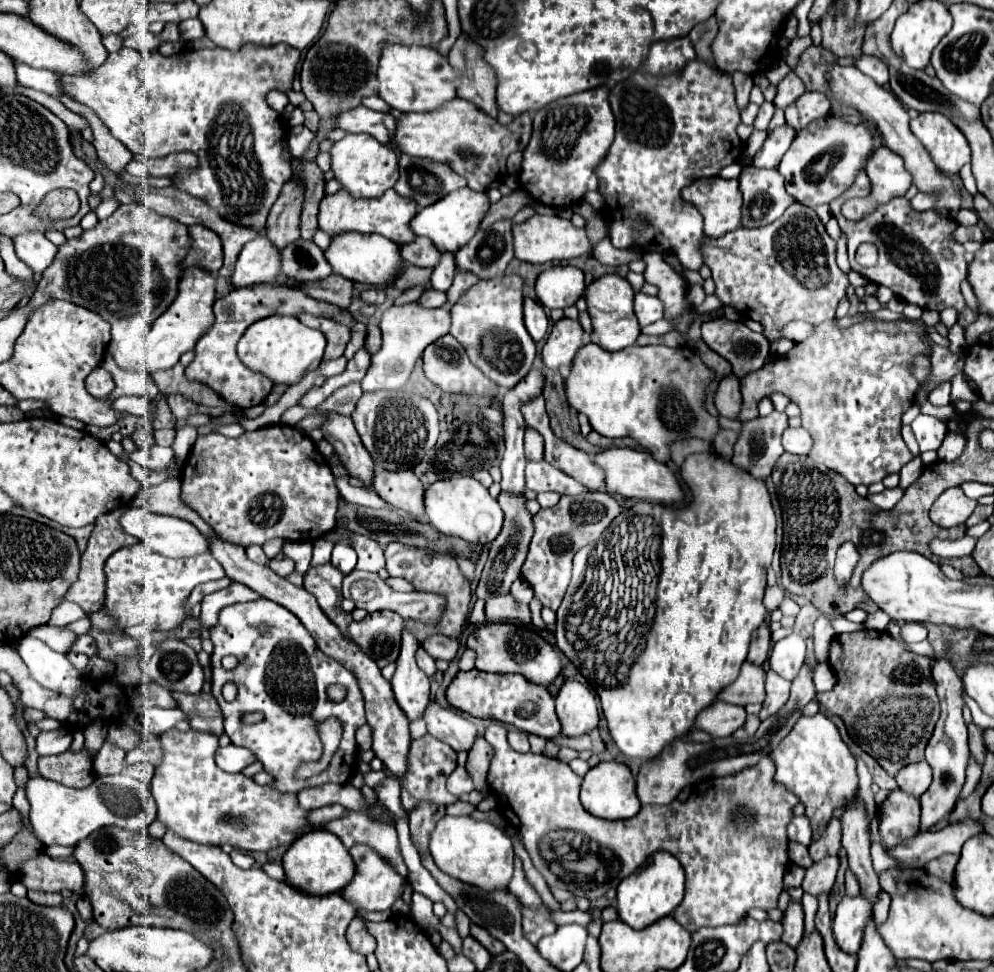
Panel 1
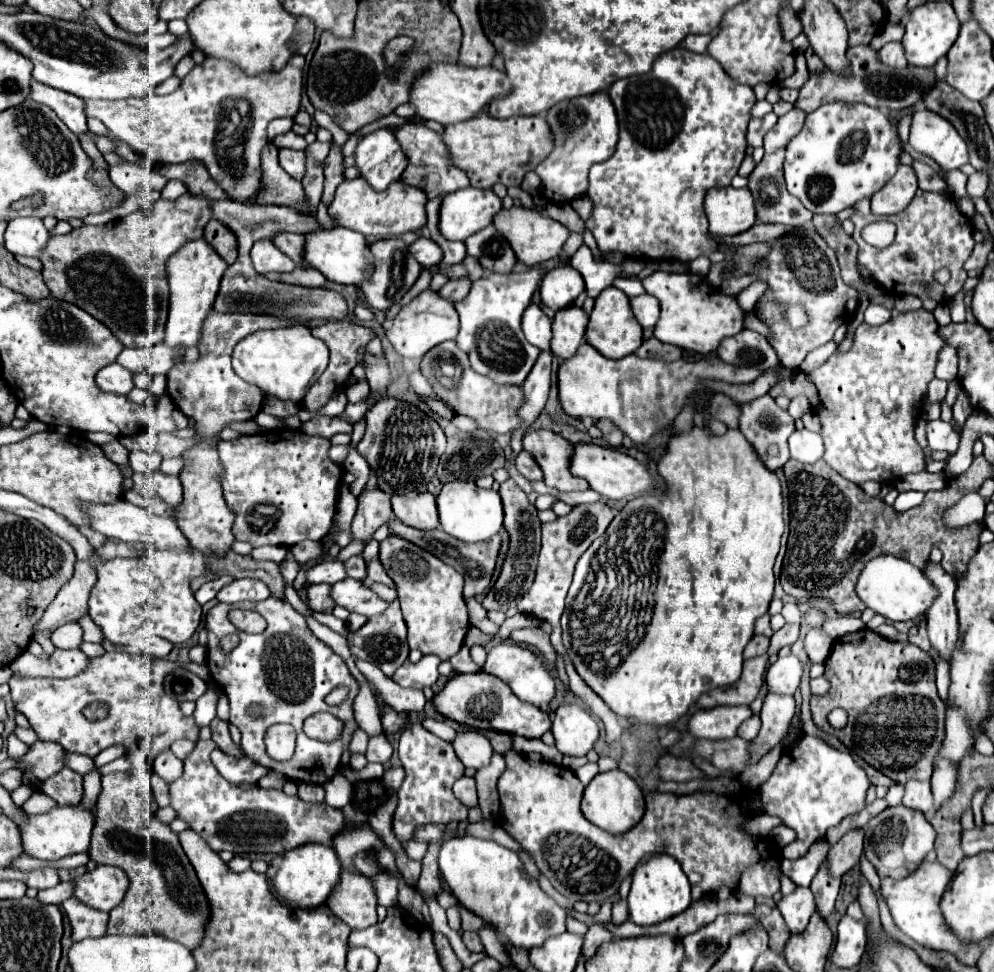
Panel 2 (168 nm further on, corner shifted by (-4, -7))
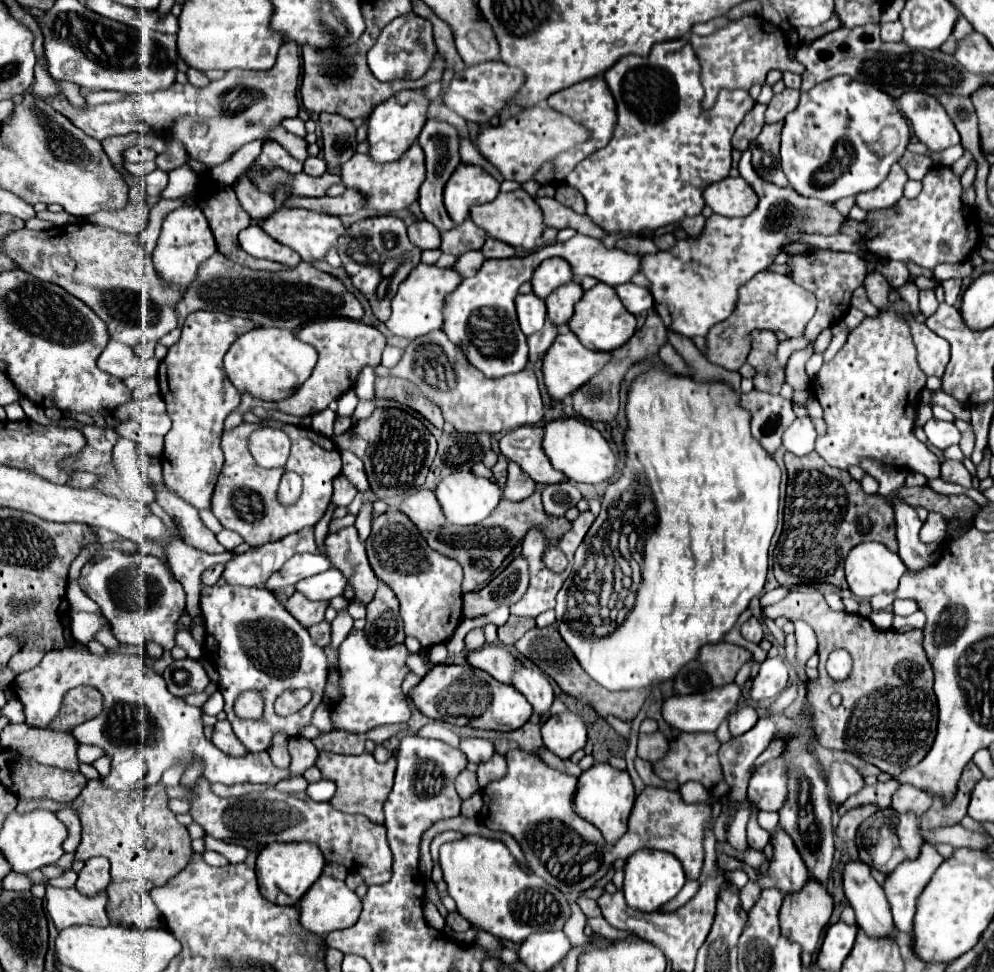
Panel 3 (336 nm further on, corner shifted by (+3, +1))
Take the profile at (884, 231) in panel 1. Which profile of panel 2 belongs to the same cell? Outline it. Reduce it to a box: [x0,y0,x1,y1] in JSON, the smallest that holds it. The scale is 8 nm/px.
[850,192,976,302]

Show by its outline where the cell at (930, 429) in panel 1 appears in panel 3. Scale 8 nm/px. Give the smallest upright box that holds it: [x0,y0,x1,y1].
[923,418,961,450]

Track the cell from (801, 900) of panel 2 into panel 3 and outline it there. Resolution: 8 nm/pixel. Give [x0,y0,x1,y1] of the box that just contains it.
[759,828,809,896]

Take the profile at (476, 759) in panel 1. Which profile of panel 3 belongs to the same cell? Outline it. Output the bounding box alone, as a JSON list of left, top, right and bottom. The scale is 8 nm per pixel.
[477,754,507,788]

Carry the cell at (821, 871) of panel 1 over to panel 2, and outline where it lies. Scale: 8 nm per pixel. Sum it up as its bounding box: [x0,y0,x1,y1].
[828,828,864,876]

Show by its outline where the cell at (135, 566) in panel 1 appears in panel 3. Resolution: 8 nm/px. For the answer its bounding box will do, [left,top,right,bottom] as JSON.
[81,550,185,650]

